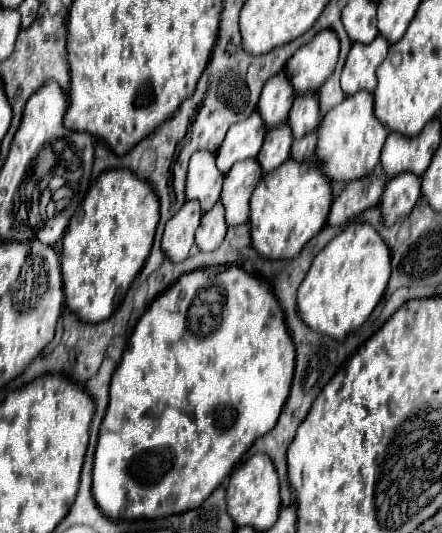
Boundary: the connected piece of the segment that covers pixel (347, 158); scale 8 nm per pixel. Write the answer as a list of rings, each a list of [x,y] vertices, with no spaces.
[[[359,91],[351,97],[345,97],[343,103],[333,107],[321,121],[317,141],[317,163],[321,165],[323,173],[333,181],[353,181],[363,179],[373,173],[375,165],[379,163],[379,155],[389,131],[383,123],[377,121],[373,115],[373,95],[367,91]]]

